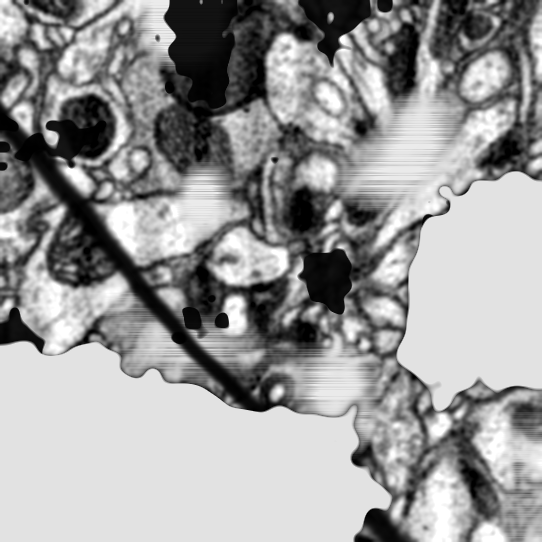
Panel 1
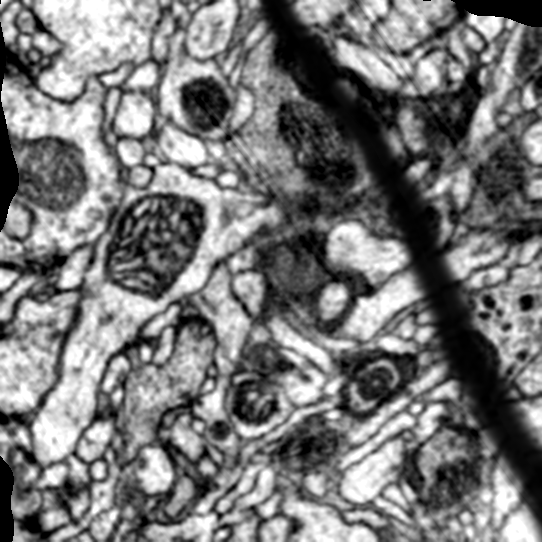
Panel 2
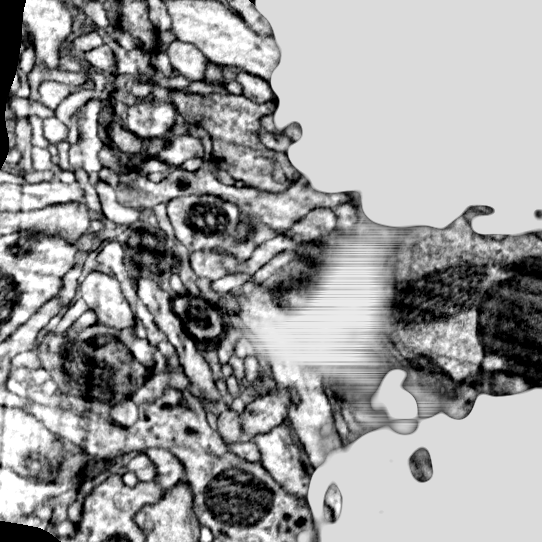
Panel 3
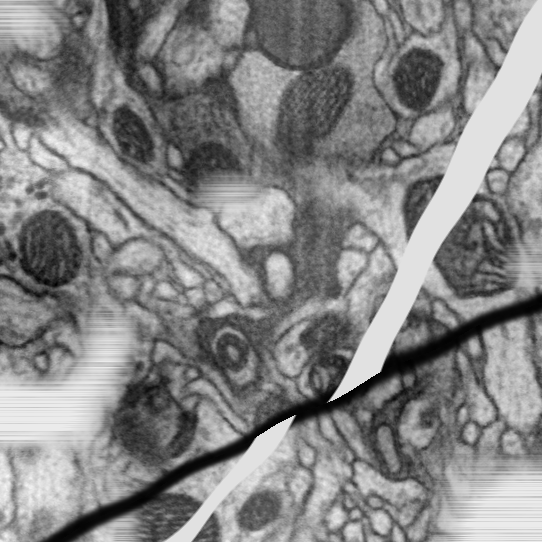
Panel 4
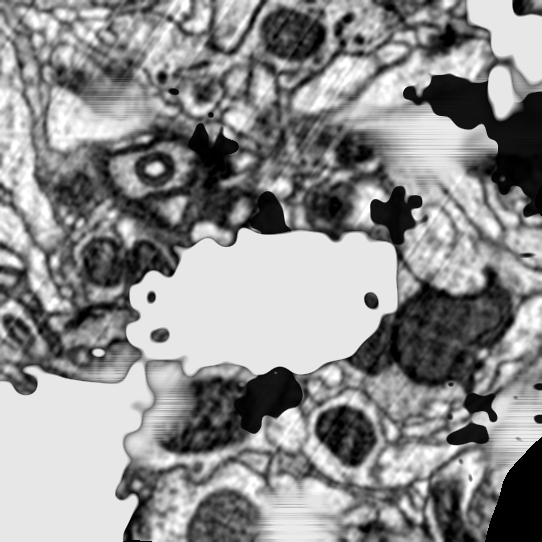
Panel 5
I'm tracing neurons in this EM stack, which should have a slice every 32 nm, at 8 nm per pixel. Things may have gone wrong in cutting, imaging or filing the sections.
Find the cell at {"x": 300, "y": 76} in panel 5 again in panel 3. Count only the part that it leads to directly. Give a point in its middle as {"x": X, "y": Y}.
{"x": 249, "y": 450}

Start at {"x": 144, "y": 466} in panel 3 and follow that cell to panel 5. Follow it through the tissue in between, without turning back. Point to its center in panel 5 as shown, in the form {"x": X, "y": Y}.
{"x": 177, "y": 7}

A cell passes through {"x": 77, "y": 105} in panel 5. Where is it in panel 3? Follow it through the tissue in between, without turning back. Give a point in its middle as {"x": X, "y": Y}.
{"x": 102, "y": 294}

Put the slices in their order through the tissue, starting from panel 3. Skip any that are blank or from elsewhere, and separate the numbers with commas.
3, 2, 4, 1, 5

